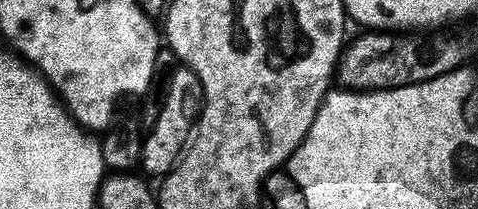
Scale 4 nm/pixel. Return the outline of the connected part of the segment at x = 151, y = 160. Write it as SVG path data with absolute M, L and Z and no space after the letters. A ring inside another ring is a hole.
M177 65L167 75L167 79L170 82L170 88L164 91L166 100L163 102L162 108L156 111L158 120L154 120L154 124L147 127L146 133L148 135L146 133L143 135L140 144L139 165L144 166L145 171L143 170L143 173L145 175L163 176L179 162L195 127L196 120L200 116L200 107L204 104L202 84L189 66Z

